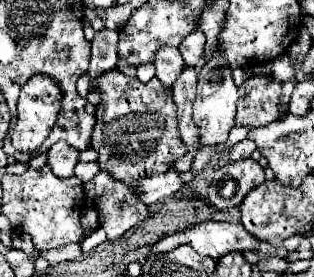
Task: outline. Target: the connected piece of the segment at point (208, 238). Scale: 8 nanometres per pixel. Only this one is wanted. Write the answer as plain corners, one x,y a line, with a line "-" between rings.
201,222
185,232
167,235
151,247
150,254
164,254
175,246
189,244
197,254
219,260
221,256
235,250
255,250
259,246
259,238
249,234
241,224
229,222

